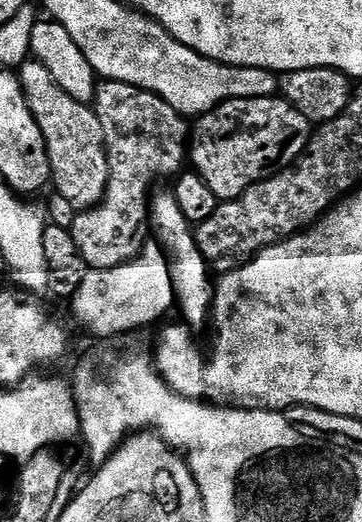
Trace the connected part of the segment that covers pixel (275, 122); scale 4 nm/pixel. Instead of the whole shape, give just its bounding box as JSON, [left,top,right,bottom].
[190,96,313,202]

